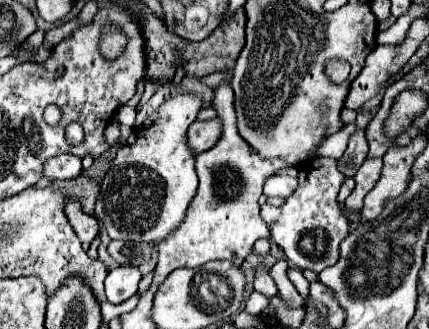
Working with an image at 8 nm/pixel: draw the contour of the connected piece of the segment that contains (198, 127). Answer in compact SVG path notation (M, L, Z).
M218 119L194 121L194 125L188 129L188 137L186 137L188 147L192 149L192 153L200 155L200 151L210 149L218 141L220 131L222 131L222 125Z

